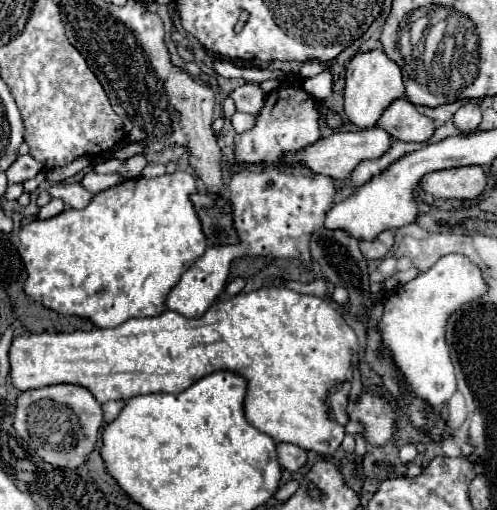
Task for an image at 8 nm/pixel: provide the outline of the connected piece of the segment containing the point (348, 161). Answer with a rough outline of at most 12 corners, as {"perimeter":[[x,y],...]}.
{"perimeter":[[381,127],[339,131],[283,153],[283,167],[345,181],[377,159],[391,135]]}

